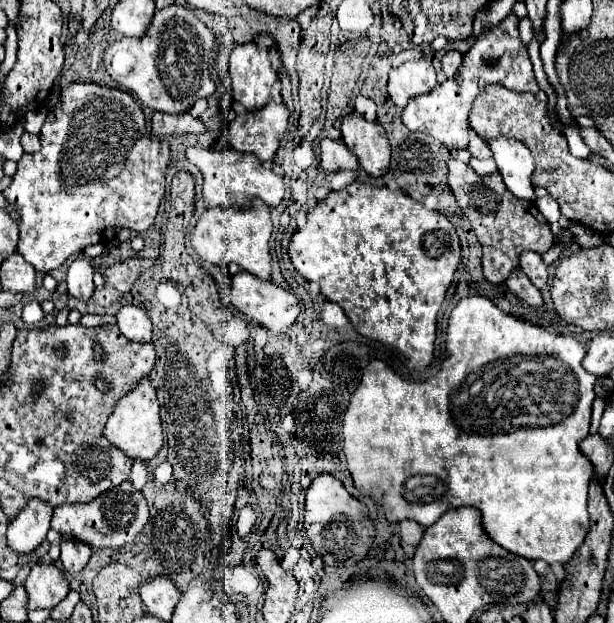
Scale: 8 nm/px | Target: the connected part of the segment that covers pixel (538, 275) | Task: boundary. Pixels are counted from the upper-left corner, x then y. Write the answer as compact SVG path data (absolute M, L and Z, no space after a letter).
M528 251L528 253L522 253L520 255L520 269L528 275L528 279L538 287L538 289L542 289L544 285L546 285L546 281L548 281L548 265L542 261L542 257L538 255L538 253L532 253L532 251Z

